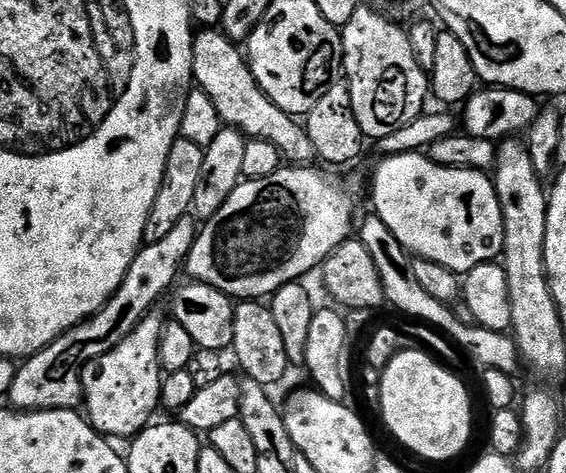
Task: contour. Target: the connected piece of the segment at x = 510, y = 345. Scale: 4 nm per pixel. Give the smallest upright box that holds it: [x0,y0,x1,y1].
[358,215,522,374]

